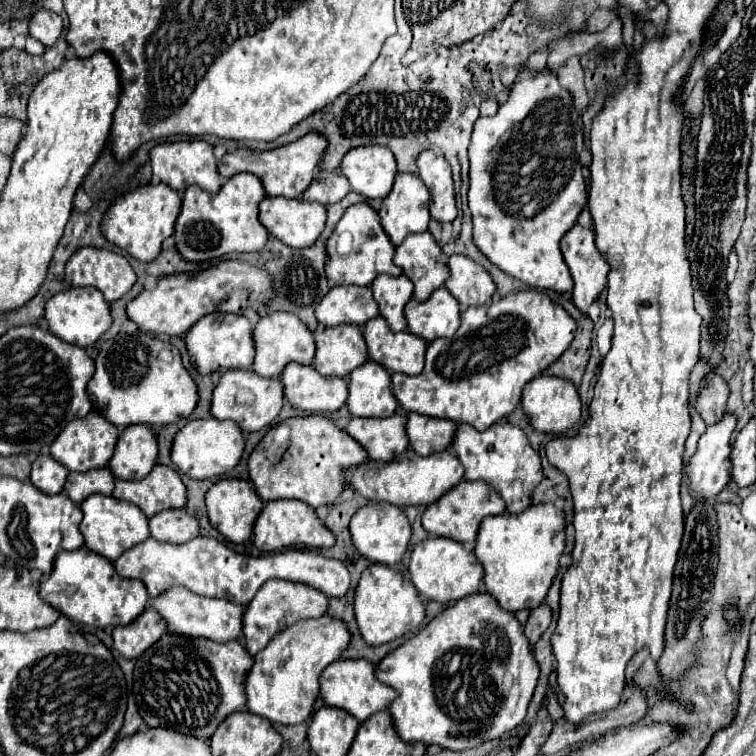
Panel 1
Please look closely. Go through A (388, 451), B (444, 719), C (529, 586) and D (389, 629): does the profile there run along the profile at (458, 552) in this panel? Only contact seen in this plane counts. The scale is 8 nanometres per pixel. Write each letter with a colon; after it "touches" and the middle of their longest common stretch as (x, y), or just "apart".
A: apart
B: touches (464, 596)
C: touches (481, 564)
D: touches (416, 589)

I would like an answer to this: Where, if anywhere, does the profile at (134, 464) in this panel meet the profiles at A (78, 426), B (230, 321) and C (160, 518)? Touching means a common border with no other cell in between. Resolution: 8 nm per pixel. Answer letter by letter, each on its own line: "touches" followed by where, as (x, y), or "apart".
A: touches (114, 449)
B: apart
C: apart

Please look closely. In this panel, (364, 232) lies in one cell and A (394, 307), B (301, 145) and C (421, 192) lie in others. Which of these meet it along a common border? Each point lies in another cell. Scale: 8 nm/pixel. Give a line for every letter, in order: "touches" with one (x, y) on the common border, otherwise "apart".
A: touches (385, 273)
B: apart
C: touches (384, 230)

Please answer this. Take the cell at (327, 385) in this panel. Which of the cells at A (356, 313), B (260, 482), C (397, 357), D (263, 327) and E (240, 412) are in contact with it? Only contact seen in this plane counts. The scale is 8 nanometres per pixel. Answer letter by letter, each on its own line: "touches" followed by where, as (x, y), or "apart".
A: apart
B: touches (316, 413)
C: apart
D: touches (295, 362)
E: touches (283, 389)

